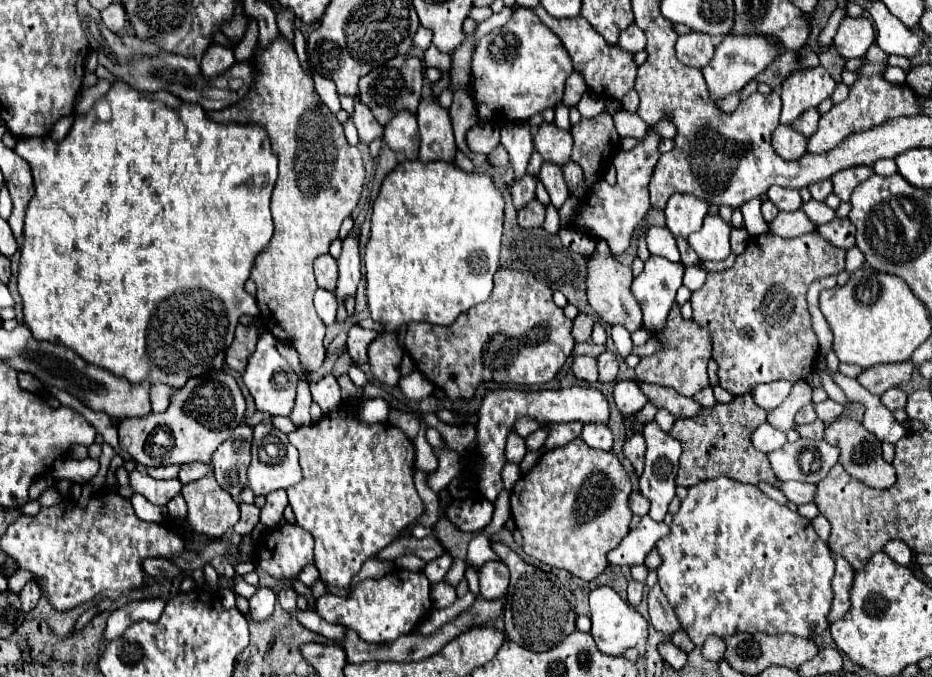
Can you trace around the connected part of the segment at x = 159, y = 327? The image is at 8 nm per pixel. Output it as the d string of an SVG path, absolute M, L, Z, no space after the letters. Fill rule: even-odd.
M116 81L110 85L106 101L112 107L112 119L108 123L98 121L96 111L90 109L84 115L74 115L74 123L60 143L54 143L52 139L24 139L18 141L14 149L28 163L36 191L26 211L24 243L20 249L18 291L24 301L24 323L38 341L60 343L76 351L84 361L126 377L132 383L166 383L176 389L190 377L220 371L224 367L224 351L232 343L238 317L258 315L256 299L244 291L244 283L250 277L254 257L272 239L274 227L270 217L270 195L278 177L278 159L270 149L266 131L256 127L256 123L216 123L198 103L184 103L170 91L144 95L128 87L128 83Z

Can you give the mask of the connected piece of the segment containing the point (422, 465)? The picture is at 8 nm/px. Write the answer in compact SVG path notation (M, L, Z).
M424 423L420 427L416 439L414 439L414 447L416 447L416 469L422 469L426 473L434 473L436 467L438 467L438 459L436 459L432 447L426 441L426 429L428 429L428 425Z

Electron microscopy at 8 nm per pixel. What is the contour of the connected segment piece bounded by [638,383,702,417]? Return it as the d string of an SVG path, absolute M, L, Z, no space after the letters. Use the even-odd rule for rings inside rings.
M638 383L638 385L650 401L654 401L658 407L668 409L676 417L694 417L702 409L692 397L684 397L672 387L662 387L662 385L652 385L652 383Z

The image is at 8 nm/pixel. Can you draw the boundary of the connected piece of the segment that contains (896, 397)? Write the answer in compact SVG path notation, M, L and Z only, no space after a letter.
M892 387L888 391L884 391L884 395L880 395L880 401L882 405L886 405L890 411L896 411L896 409L904 409L906 407L906 393L898 387Z

